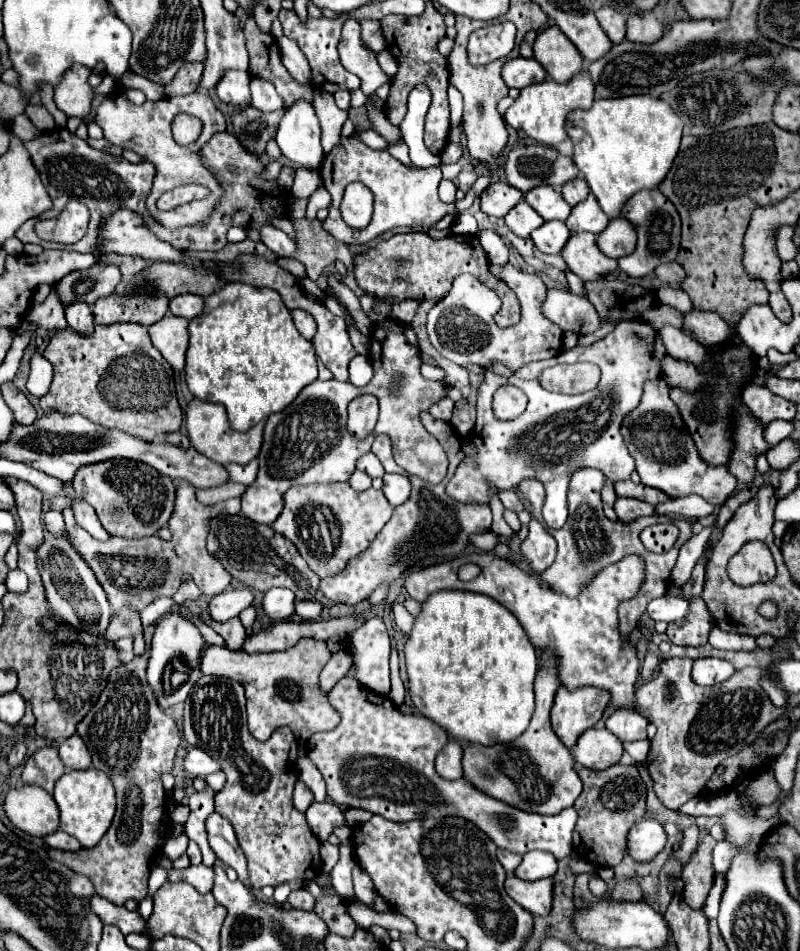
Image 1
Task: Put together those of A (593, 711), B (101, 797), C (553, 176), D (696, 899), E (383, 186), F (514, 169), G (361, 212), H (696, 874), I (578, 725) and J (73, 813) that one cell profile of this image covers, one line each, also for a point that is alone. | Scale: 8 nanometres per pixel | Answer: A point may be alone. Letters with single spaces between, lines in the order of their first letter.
A I
B J
C F
D H
E
G

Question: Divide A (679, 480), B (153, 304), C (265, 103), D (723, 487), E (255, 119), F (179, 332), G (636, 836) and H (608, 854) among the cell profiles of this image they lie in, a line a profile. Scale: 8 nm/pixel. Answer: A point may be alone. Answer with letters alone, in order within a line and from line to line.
A D
B
C
E
F
G
H

